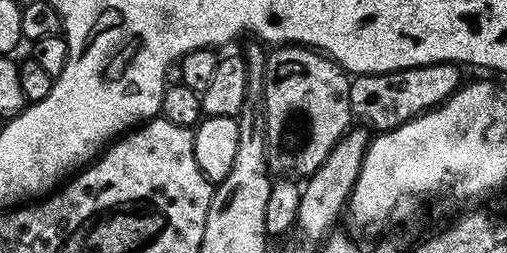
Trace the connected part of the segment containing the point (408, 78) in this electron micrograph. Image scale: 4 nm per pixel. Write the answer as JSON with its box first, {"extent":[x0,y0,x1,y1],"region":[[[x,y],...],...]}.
{"extent":[350,62,462,133],"region":[[[452,62],[430,63],[418,67],[406,67],[389,73],[362,73],[353,76],[350,80],[350,107],[352,116],[357,122],[363,123],[369,130],[376,133],[388,133],[391,129],[397,129],[402,123],[410,119],[420,117],[430,109],[437,109],[446,99],[450,99],[462,84],[461,66]]]}

